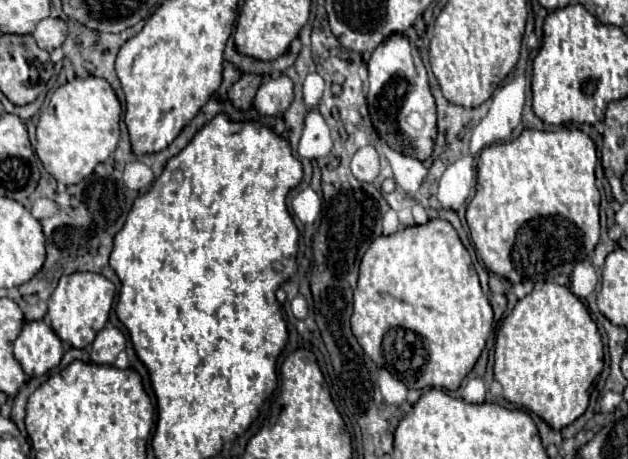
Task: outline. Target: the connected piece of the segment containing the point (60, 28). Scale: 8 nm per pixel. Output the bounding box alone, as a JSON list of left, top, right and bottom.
[32,18,68,52]

